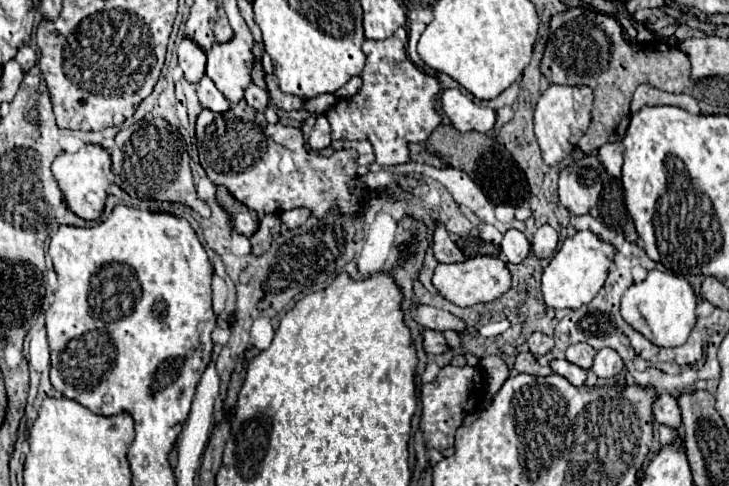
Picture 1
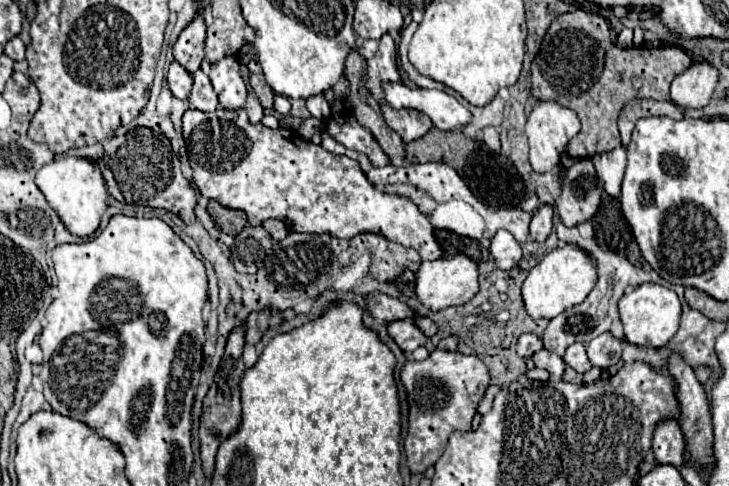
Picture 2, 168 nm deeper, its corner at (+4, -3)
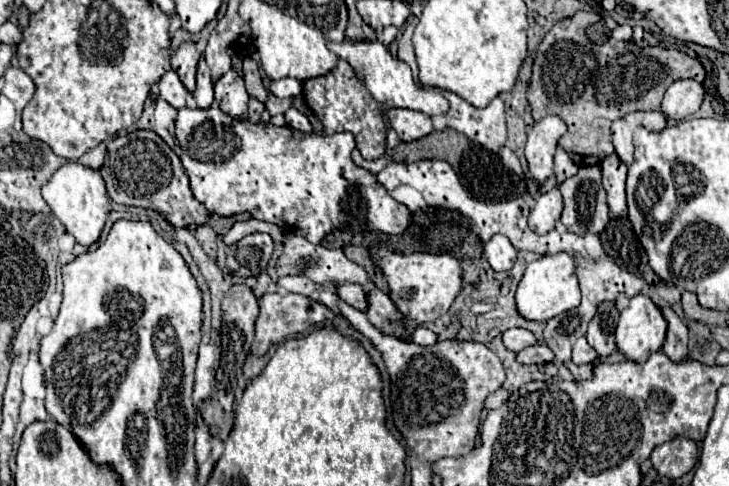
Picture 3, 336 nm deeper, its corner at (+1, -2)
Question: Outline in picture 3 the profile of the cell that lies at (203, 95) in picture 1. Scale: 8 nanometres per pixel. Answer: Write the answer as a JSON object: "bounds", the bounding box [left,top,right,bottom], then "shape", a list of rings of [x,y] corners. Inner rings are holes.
{"bounds":[193,57,213,109],"shape":[[[203,57],[199,59],[199,65],[197,65],[197,89],[195,89],[193,97],[195,97],[199,109],[207,109],[213,103],[213,81],[211,81],[209,67]]]}

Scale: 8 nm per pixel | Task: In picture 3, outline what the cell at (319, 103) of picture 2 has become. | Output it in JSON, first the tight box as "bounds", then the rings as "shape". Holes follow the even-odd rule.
{"bounds":[269,77,303,97],"shape":[[[283,77],[279,81],[271,81],[269,91],[275,97],[297,97],[303,93],[303,83],[299,79],[293,79],[293,77]]]}

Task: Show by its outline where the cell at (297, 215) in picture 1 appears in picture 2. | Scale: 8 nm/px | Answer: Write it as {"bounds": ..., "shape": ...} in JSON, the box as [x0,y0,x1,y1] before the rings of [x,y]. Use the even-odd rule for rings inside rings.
{"bounds":[264,220,288,240],"shape":[[[266,220],[266,222],[264,222],[264,228],[266,228],[276,240],[282,240],[282,238],[288,234],[288,226],[286,226],[286,222],[282,222],[282,220]]]}

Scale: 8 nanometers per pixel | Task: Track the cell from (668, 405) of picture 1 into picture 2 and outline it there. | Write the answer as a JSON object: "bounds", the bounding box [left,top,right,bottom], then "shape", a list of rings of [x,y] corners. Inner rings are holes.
{"bounds":[652,418,684,468],"shape":[[[666,418],[656,424],[652,450],[660,464],[672,464],[676,468],[682,464],[684,438],[682,438],[682,430],[674,418]]]}

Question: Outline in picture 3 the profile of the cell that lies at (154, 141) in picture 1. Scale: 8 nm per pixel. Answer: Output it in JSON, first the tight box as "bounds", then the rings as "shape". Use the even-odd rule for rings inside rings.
{"bounds":[101,131,205,229],"shape":[[[135,131],[125,137],[107,141],[107,159],[101,175],[107,183],[107,193],[111,201],[121,205],[145,207],[161,213],[175,229],[189,225],[205,225],[205,207],[193,197],[189,189],[187,173],[173,153],[173,149],[153,131]]]}

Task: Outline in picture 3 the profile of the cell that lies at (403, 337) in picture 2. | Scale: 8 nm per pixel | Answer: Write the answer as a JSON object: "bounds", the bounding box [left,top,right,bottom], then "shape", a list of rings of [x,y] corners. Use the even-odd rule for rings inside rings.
{"bounds":[365,285,411,339],"shape":[[[367,285],[365,295],[367,295],[367,319],[379,331],[401,339],[411,339],[405,333],[405,327],[401,325],[401,315],[397,313],[397,309],[393,309],[393,301],[389,301],[389,297],[381,289]]]}

